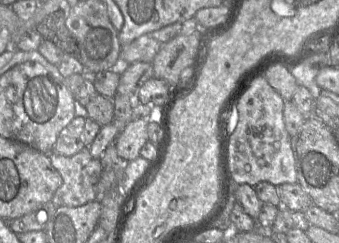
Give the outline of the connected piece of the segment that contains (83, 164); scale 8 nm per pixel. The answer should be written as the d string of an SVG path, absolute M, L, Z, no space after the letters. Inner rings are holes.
M84 147L72 156L62 156L51 152L49 153L49 157L52 166L62 177L62 184L55 191L50 202L56 207L78 207L96 199L96 185L103 168L100 159L92 157L88 147Z

